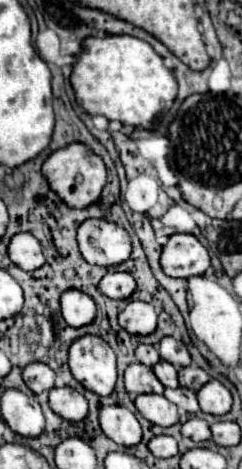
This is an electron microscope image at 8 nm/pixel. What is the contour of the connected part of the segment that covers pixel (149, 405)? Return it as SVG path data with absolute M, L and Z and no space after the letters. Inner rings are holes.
M139 394L135 398L135 408L143 418L157 426L171 426L179 420L177 406L161 394Z

